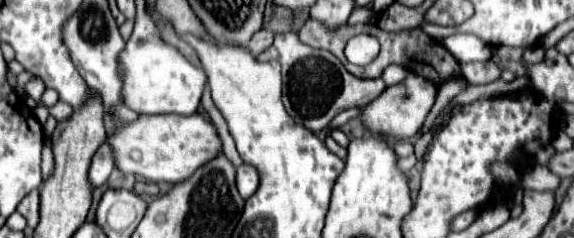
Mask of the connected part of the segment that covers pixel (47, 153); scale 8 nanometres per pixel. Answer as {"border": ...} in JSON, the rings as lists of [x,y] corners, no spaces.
{"border":[[[45,137],[44,145],[42,149],[42,174],[44,176],[48,176],[50,172],[52,172],[52,148],[51,148],[51,142],[49,137]]]}

